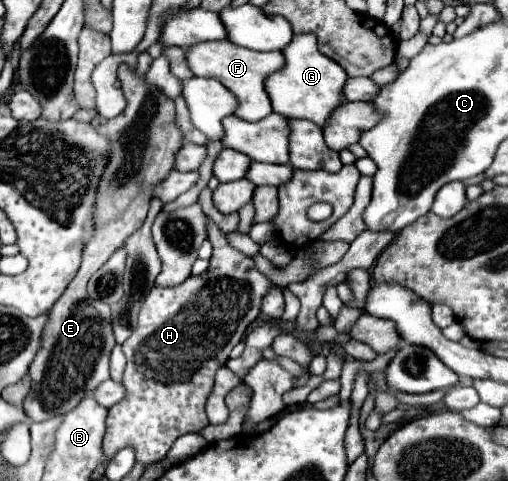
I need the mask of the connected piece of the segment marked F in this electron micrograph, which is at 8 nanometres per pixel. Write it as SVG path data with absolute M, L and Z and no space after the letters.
M213 40L213 42L199 42L195 46L189 46L185 52L185 58L193 74L217 78L227 90L233 90L239 102L235 116L247 122L257 122L273 112L269 96L263 88L263 80L285 64L285 58L281 52L255 52L249 48L241 48L229 40Z

